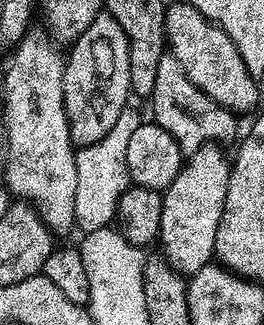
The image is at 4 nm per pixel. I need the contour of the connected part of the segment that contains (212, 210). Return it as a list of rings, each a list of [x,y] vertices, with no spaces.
[[[202,145],[199,147],[202,148],[191,159],[189,156],[183,162],[176,181],[172,181],[172,185],[168,185],[162,192],[162,212],[160,213],[160,229],[158,230],[158,239],[160,244],[162,243],[163,251],[161,254],[175,271],[186,277],[195,275],[200,268],[205,267],[215,258],[216,229],[220,225],[220,217],[224,213],[224,201],[228,193],[228,181],[232,166],[231,160],[225,159],[214,148],[217,146]]]

